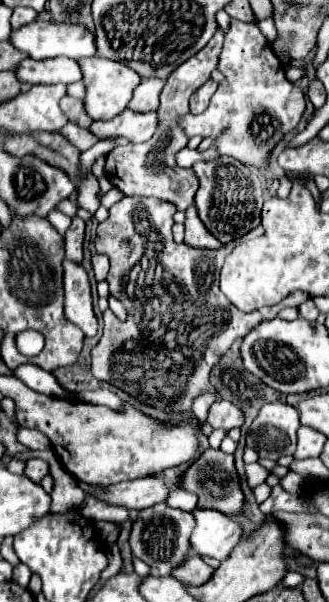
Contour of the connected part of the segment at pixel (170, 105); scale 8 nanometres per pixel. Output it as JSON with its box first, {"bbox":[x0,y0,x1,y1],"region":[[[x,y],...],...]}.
{"bbox":[105,31,223,211],"region":[[[217,31],[215,37],[207,43],[207,47],[203,47],[197,55],[193,55],[191,59],[181,63],[181,67],[177,67],[177,71],[173,71],[173,75],[167,77],[167,83],[161,91],[161,103],[157,109],[159,125],[157,125],[155,135],[149,141],[139,143],[139,145],[131,143],[127,147],[113,149],[105,157],[105,173],[109,177],[117,177],[119,181],[123,181],[123,183],[113,183],[119,191],[123,191],[125,195],[157,197],[157,199],[177,205],[179,211],[185,211],[189,205],[193,205],[193,197],[197,193],[199,179],[193,169],[183,169],[175,163],[175,155],[183,147],[187,147],[187,141],[189,141],[185,131],[181,131],[181,127],[179,127],[179,119],[189,113],[189,97],[205,81],[209,81],[211,73],[215,71],[215,67],[219,63],[221,47],[223,47],[223,33]]]}

